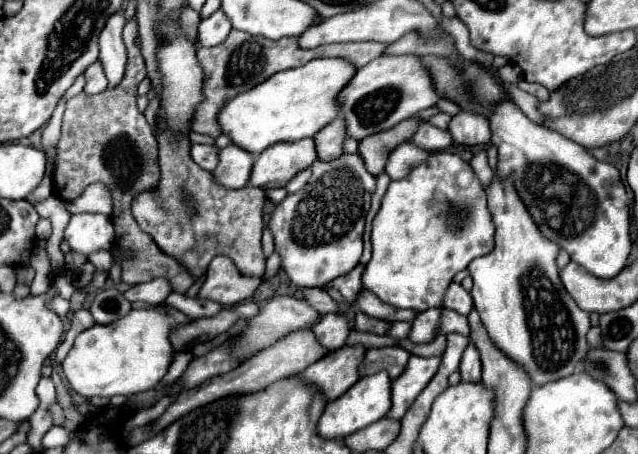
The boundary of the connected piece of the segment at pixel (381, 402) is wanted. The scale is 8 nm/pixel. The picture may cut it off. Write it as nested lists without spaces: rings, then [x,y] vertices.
[[[382,370],[372,376],[360,378],[350,390],[346,390],[340,398],[328,402],[324,414],[318,420],[318,432],[324,438],[344,438],[368,424],[384,418],[390,410],[390,376]]]

